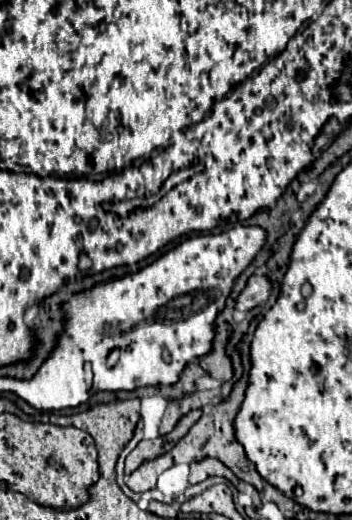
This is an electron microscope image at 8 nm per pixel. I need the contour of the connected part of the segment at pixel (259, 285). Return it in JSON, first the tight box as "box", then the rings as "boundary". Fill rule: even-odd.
{"box":[235,275,271,311],"boundary":[[[251,275],[245,289],[239,293],[235,301],[235,309],[239,311],[251,311],[253,307],[265,303],[271,293],[271,283],[265,275]]]}

